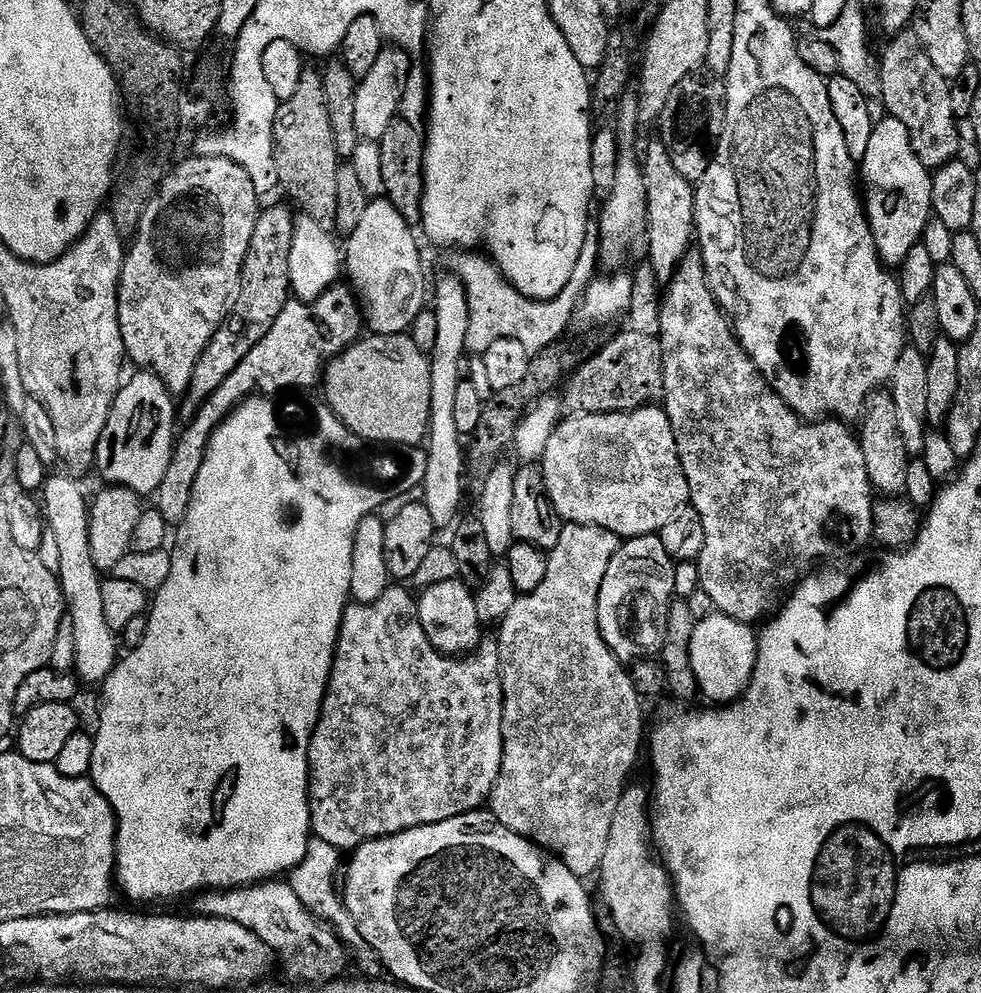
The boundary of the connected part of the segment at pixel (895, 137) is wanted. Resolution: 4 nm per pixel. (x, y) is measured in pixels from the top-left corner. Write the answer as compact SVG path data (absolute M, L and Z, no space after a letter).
M889 116L882 117L873 125L869 149L866 150L866 158L860 162L860 174L862 184L866 186L865 205L868 213L868 224L871 226L875 238L875 246L879 256L885 265L890 268L897 267L913 248L921 241L924 230L932 218L933 186L931 171L917 156L913 148L912 136L899 120Z

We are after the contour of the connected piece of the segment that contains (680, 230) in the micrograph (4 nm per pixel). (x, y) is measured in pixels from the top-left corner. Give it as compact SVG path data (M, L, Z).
M652 138L644 156L642 152L642 167L648 199L648 230L646 233L648 264L652 267L657 282L660 283L660 286L664 286L672 279L682 258L693 245L696 231L696 190L693 181L682 178L682 174L678 174L674 162L670 162L670 154L666 146L659 138Z

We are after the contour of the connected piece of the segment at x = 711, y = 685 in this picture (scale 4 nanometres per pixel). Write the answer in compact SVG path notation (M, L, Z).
M715 611L697 620L690 638L690 666L694 670L697 689L709 696L716 706L727 706L747 690L756 665L756 641L758 632L753 625L743 624Z

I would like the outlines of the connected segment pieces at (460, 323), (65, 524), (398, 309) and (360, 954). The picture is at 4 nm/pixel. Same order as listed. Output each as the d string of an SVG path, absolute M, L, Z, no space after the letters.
M447 275L436 284L434 311L438 320L438 340L430 353L432 385L430 386L429 435L426 442L428 468L420 487L422 502L430 511L430 516L434 519L438 530L444 530L446 527L449 529L457 521L464 492L464 480L466 481L466 452L463 439L458 434L458 426L454 422L454 397L462 379L462 365L466 360L468 346L466 334L470 314L464 284L456 275Z
M49 475L42 489L42 511L46 528L54 532L62 558L61 572L58 575L60 589L64 592L66 617L74 624L76 649L75 675L88 684L103 685L118 663L116 648L118 636L106 623L106 613L102 611L102 572L92 561L88 515L90 500L68 476Z
M376 198L369 201L362 220L349 233L344 268L361 304L365 325L372 334L403 334L425 309L424 270L413 232L408 220L402 218L387 198Z
M315 838L309 840L306 858L290 873L292 889L294 894L298 894L298 902L302 902L302 906L306 906L306 910L310 910L310 914L317 920L323 920L335 932L336 937L344 943L344 947L348 949L349 953L355 959L356 956L360 959L361 966L368 968L369 977L383 977L386 972L384 964L376 956L370 942L366 942L366 938L362 938L350 910L344 904L344 897L338 887L338 881L342 876L340 856L342 856L341 849L330 846L330 842L322 842Z

